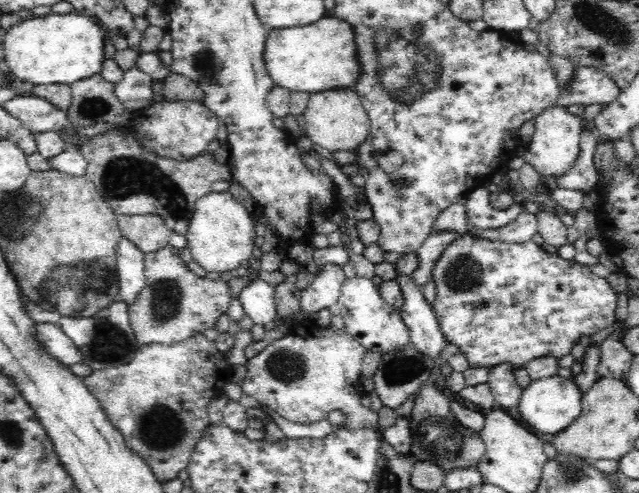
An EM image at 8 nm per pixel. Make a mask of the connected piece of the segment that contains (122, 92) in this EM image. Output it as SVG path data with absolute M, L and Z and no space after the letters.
M137 68L128 69L123 74L123 80L116 84L116 98L130 112L146 108L154 102L152 91L153 80Z

